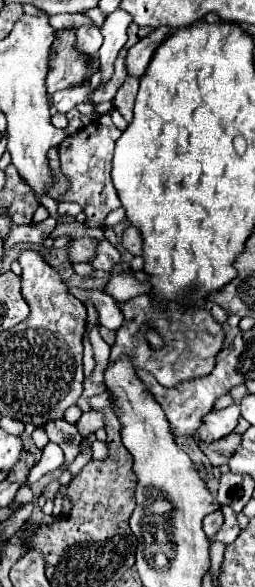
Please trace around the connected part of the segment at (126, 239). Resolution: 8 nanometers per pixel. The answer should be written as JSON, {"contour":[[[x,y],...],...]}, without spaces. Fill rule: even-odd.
{"contour":[[[127,227],[121,239],[121,245],[133,253],[133,255],[143,255],[143,235],[135,227]]]}

